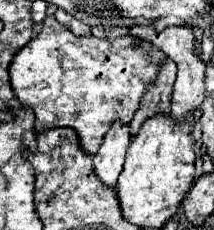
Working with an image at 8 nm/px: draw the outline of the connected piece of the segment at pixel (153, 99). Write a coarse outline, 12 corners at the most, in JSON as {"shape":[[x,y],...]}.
{"shape":[[165,60],[129,124],[135,136],[153,116],[169,116],[177,66]]}

